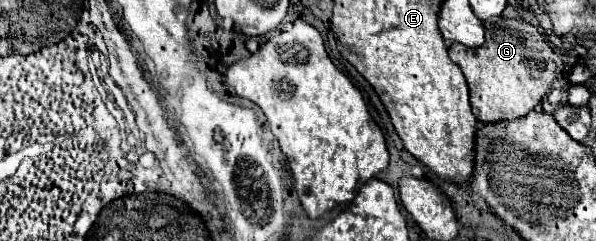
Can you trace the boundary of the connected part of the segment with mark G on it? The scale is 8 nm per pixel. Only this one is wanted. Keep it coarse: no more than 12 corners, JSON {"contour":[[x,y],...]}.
{"contour":[[530,25],[452,43],[482,123],[526,117],[562,73]]}

